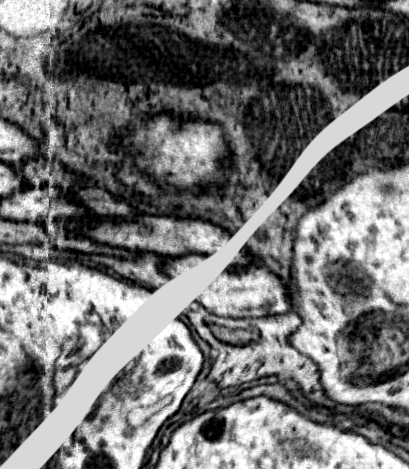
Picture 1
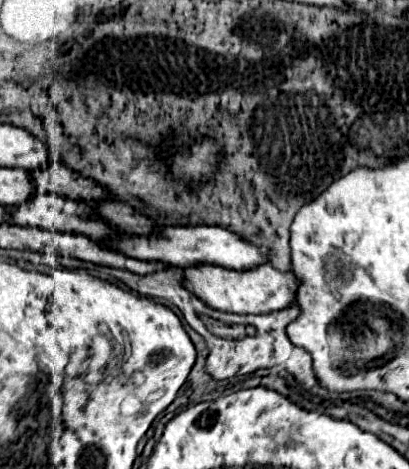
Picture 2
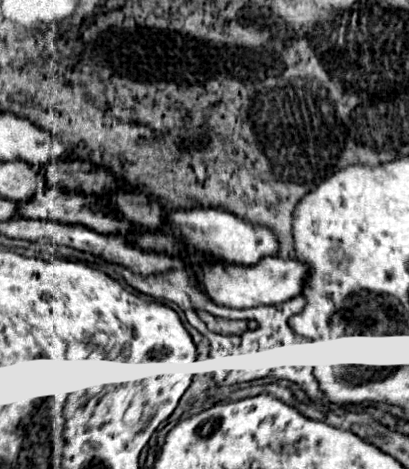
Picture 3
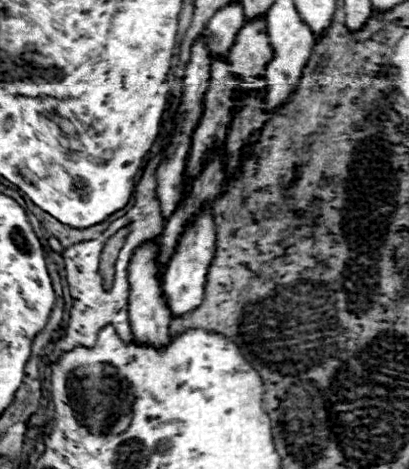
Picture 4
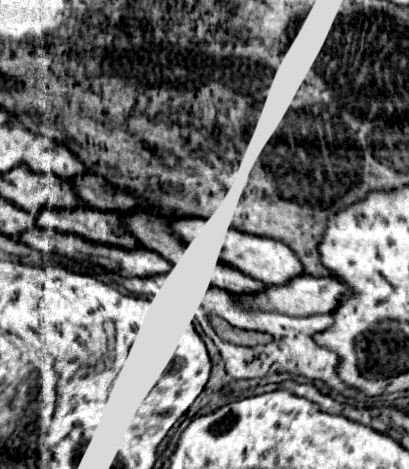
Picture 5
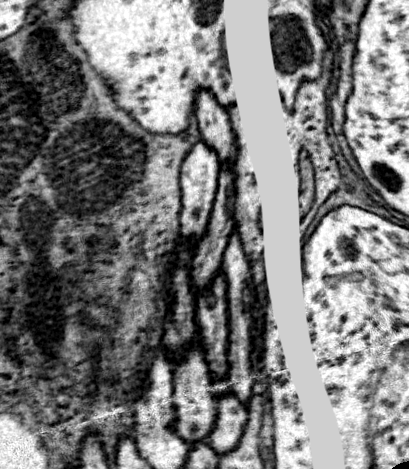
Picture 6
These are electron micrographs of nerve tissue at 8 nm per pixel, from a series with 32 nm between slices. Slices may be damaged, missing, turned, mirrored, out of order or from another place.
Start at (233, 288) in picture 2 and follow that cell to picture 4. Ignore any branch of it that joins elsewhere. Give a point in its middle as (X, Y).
(148, 321)

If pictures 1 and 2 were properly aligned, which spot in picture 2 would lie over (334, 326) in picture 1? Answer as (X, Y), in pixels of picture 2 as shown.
(323, 314)

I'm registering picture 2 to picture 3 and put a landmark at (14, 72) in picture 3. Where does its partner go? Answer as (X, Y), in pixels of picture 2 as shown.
(15, 88)

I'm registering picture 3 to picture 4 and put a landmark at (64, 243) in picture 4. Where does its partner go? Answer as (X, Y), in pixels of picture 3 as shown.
(212, 381)

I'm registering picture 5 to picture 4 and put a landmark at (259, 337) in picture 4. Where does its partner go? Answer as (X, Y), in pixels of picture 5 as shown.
(319, 186)

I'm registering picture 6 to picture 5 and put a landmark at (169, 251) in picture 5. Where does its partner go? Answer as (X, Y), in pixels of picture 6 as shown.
(217, 248)

